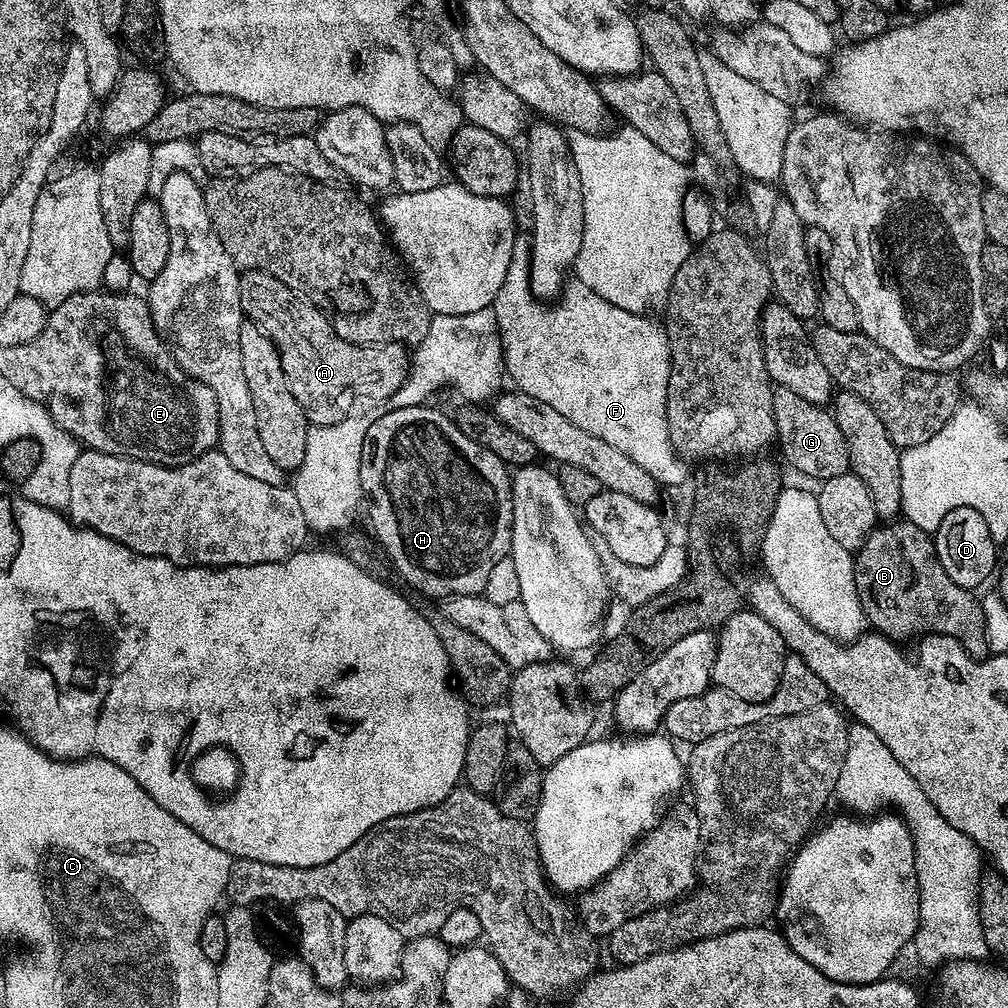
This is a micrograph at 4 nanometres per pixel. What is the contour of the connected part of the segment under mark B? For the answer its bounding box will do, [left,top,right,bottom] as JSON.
[854,518,989,660]

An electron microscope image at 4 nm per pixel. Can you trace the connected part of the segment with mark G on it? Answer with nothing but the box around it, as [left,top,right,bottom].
[772,386,849,482]

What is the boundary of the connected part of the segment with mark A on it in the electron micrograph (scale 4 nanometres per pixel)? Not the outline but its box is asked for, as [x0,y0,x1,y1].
[240,270,410,425]

